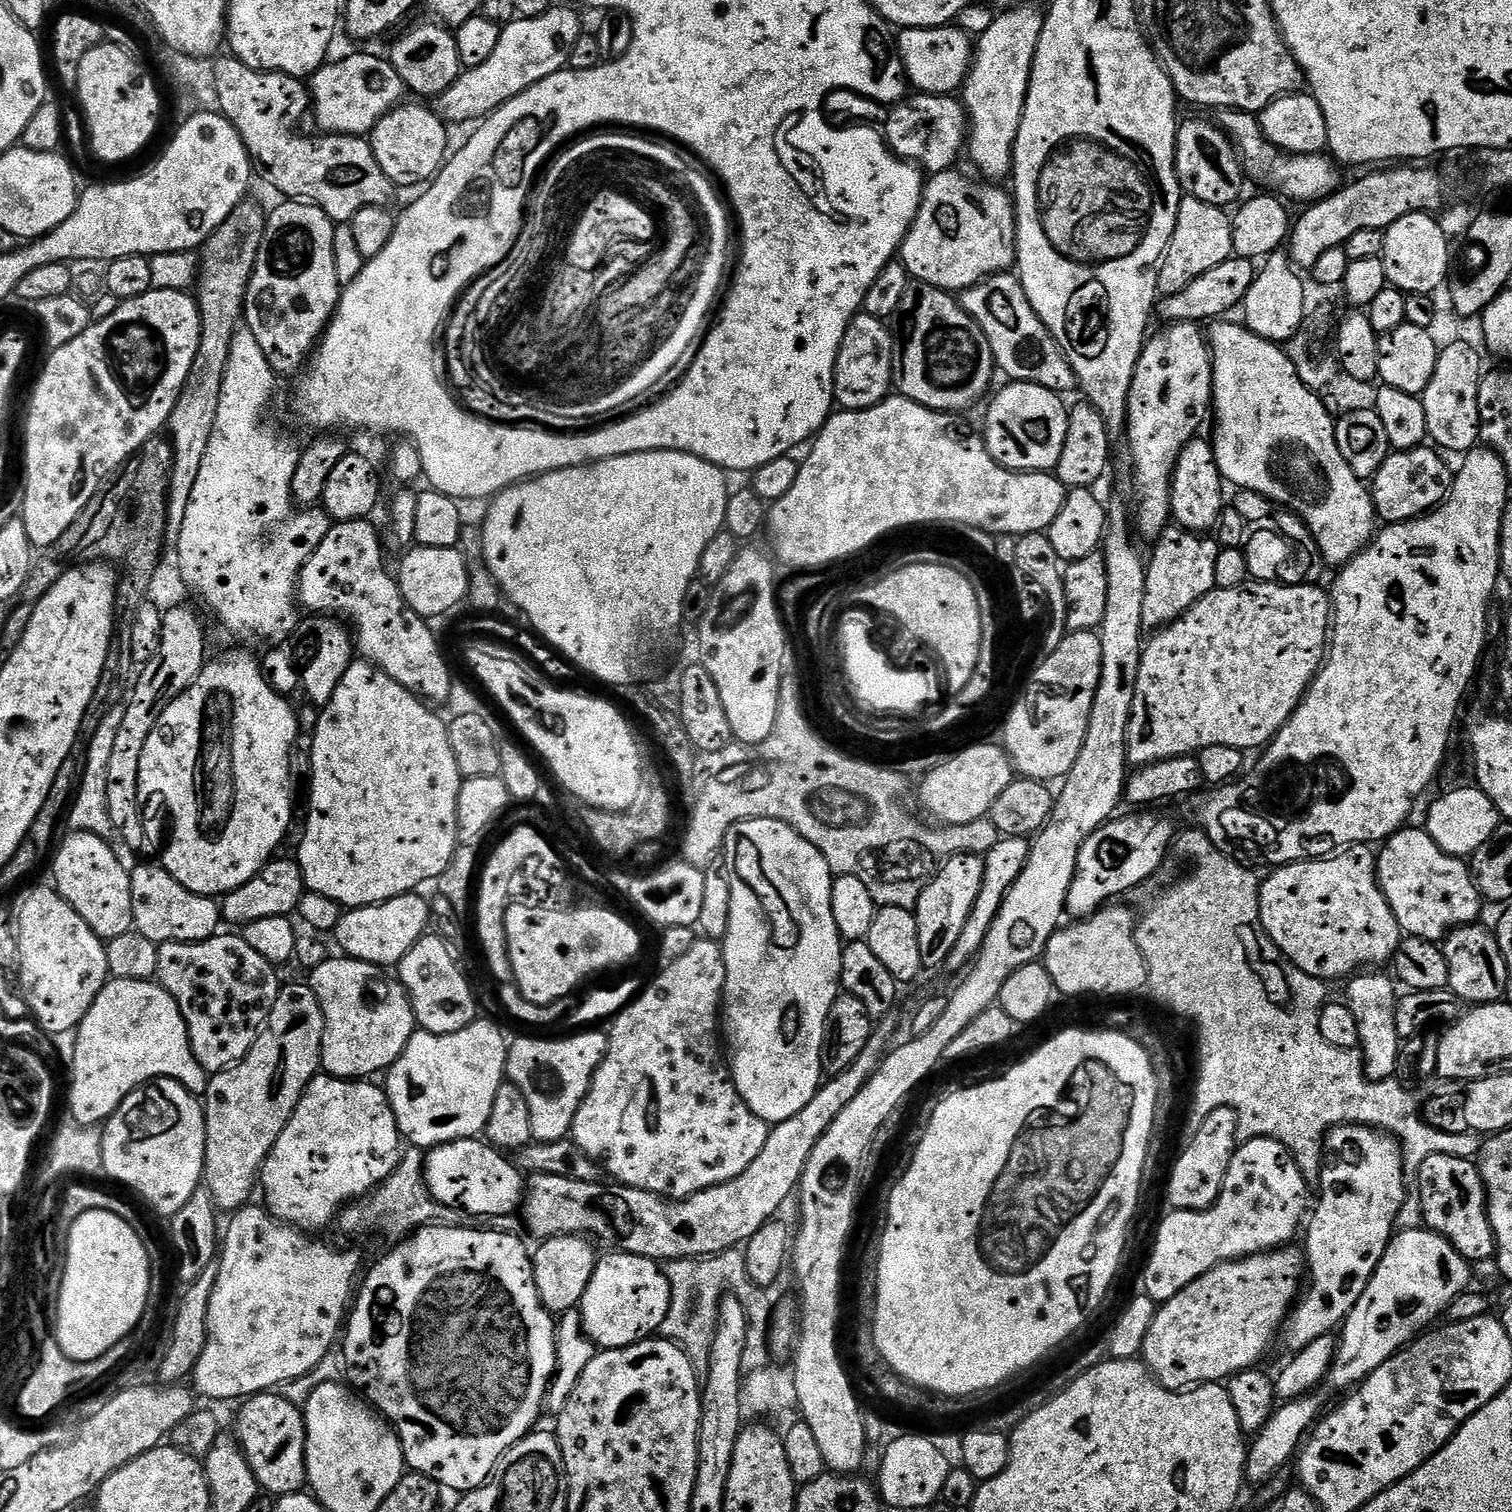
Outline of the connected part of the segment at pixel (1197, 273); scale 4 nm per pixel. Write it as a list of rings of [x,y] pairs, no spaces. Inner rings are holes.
[[[1185,195],[1178,206],[1174,234],[1158,265],[1156,291],[1161,297],[1178,294],[1178,290],[1186,290],[1194,278],[1202,278],[1206,270],[1222,266],[1222,262],[1233,259],[1233,256],[1231,215],[1221,205]]]

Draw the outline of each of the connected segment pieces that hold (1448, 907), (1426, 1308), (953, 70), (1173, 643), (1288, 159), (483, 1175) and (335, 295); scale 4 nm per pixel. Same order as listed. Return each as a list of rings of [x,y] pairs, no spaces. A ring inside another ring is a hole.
[[[1405,826],[1383,841],[1379,849],[1381,852],[1376,856],[1376,879],[1380,882],[1380,889],[1384,891],[1394,918],[1400,924],[1401,933],[1440,942],[1452,929],[1475,924],[1481,919],[1479,916],[1482,897],[1476,888],[1475,880],[1472,879],[1471,867],[1461,857],[1443,852],[1423,827],[1412,827]]]
[[[1423,1227],[1397,1231],[1386,1246],[1386,1254],[1382,1254],[1382,1262],[1378,1262],[1362,1298],[1358,1298],[1354,1310],[1350,1310],[1339,1329],[1335,1356],[1327,1372],[1327,1386],[1355,1389],[1374,1370],[1378,1370],[1378,1366],[1385,1364],[1400,1349],[1408,1347],[1429,1326],[1435,1325],[1435,1320],[1445,1315],[1452,1300],[1464,1294],[1469,1287],[1468,1279],[1472,1272],[1468,1268],[1471,1268],[1469,1261],[1464,1260],[1462,1254],[1458,1254],[1458,1250],[1454,1250],[1454,1246],[1450,1246],[1450,1242],[1438,1233]]]
[[[957,26],[943,28],[901,28],[894,51],[900,58],[900,65],[909,85],[925,96],[952,96],[961,91],[968,65],[974,51],[973,37],[968,37]]]
[[[1245,582],[1237,588],[1215,587],[1201,600],[1194,602],[1194,606],[1187,608],[1177,620],[1173,620],[1166,628],[1161,628],[1156,636],[1143,645],[1138,666],[1138,682],[1134,686],[1134,706],[1130,710],[1130,726],[1126,734],[1128,743],[1129,765],[1153,764],[1159,760],[1169,760],[1179,756],[1199,754],[1203,748],[1212,744],[1230,746],[1241,750],[1248,748],[1263,749],[1268,741],[1275,736],[1278,729],[1285,724],[1294,714],[1304,693],[1312,685],[1312,679],[1320,671],[1324,662],[1328,641],[1330,639],[1330,621],[1332,618],[1332,601],[1329,593],[1320,588],[1315,588],[1312,582],[1303,584],[1279,584]]]
[[[1225,108],[1215,113],[1214,120],[1221,132],[1227,136],[1231,142],[1232,148],[1236,151],[1236,156],[1240,160],[1240,167],[1244,169],[1244,175],[1249,181],[1257,180],[1261,184],[1261,189],[1283,198],[1285,201],[1297,200],[1300,206],[1311,206],[1317,200],[1324,200],[1327,196],[1332,195],[1337,188],[1341,187],[1340,180],[1341,169],[1335,160],[1324,154],[1314,156],[1294,156],[1290,152],[1282,152],[1274,147],[1269,140],[1264,139],[1264,131],[1260,125],[1260,117],[1254,112],[1243,112],[1233,108]]]
[[[480,1138],[455,1140],[427,1149],[423,1157],[423,1187],[445,1209],[461,1208],[472,1216],[508,1216],[521,1207],[526,1176],[503,1151]]]
[[[291,198],[267,213],[264,221],[262,242],[258,246],[256,265],[244,295],[243,323],[258,338],[266,362],[281,377],[292,376],[301,371],[308,357],[316,351],[320,337],[324,335],[329,320],[336,312],[342,286],[338,282],[338,270],[334,270],[334,234],[336,224],[317,204],[309,204]]]

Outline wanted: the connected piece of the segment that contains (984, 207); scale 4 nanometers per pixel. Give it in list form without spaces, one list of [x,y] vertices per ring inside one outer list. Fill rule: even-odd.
[[[957,170],[927,177],[920,209],[904,241],[898,259],[913,281],[959,294],[988,276],[1007,273],[1016,263],[1016,209],[1003,187],[979,179],[967,180]]]

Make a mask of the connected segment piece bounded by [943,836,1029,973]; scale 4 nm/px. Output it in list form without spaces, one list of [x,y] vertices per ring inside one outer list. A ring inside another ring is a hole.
[[[1006,836],[997,839],[994,847],[988,852],[983,853],[984,873],[982,874],[982,888],[978,890],[978,898],[974,902],[974,910],[970,910],[970,918],[966,918],[966,926],[962,926],[962,934],[958,938],[958,943],[954,945],[954,950],[950,950],[948,957],[944,959],[943,967],[949,968],[952,972],[963,973],[965,968],[975,961],[980,953],[980,948],[986,942],[986,934],[1018,874],[1026,866],[1028,857],[1029,841],[1023,836]]]

